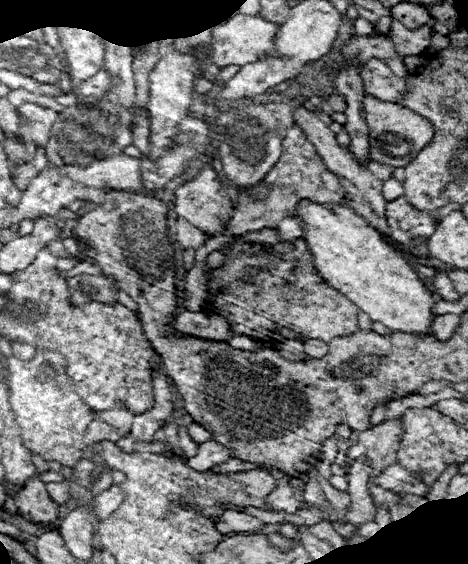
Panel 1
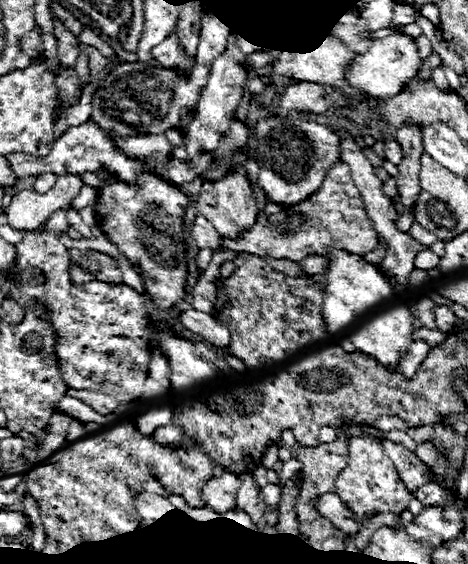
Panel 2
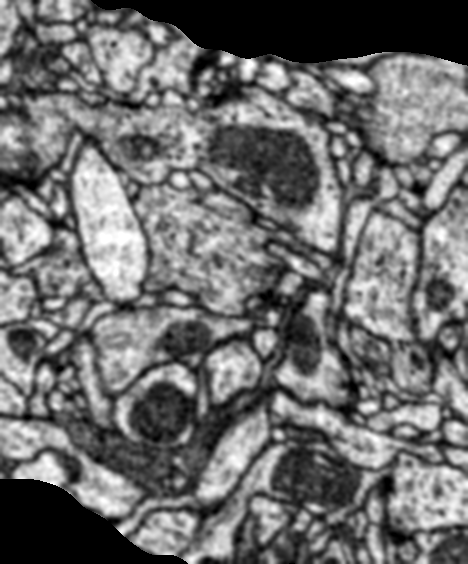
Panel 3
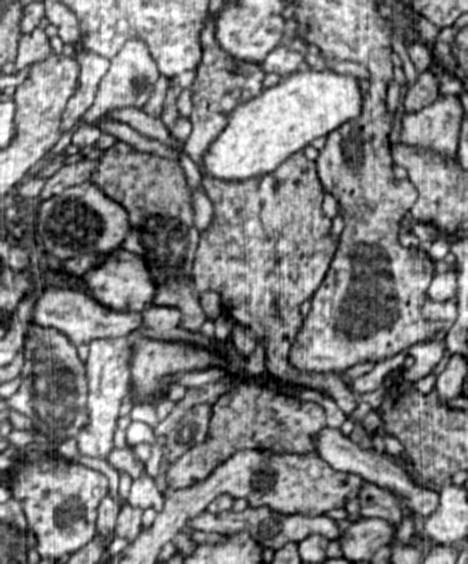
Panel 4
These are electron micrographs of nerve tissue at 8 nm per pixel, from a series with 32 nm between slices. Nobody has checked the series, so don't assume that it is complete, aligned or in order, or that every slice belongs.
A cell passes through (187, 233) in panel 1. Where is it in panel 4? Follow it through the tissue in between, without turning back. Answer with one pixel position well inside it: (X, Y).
(163, 319)

